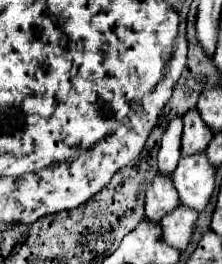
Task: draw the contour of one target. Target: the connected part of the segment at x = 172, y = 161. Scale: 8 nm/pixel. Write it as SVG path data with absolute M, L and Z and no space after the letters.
M182 118L170 120L164 130L160 152L158 152L158 166L162 174L172 174L178 160L180 160L180 138L182 138Z

